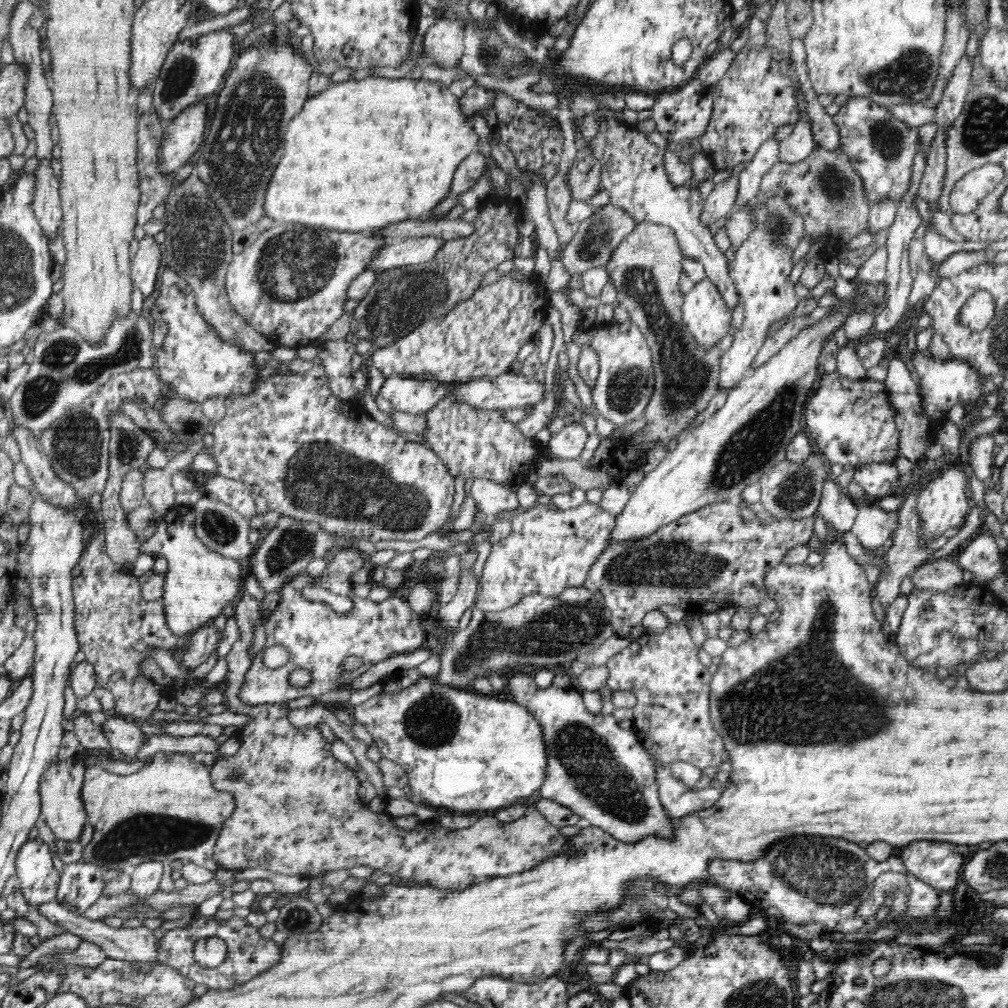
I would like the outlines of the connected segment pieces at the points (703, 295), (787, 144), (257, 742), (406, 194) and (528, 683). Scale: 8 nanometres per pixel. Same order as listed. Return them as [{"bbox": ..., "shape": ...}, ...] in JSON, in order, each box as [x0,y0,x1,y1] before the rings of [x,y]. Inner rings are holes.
[{"bbox":[683,278,731,351],"shape":[[[708,278],[683,295],[683,323],[704,351],[718,345],[729,333],[731,312],[716,285]]]},{"bbox":[778,115,816,164],"shape":[[[808,115],[800,117],[795,122],[792,133],[779,143],[778,152],[780,161],[796,164],[808,158],[816,147]]]},{"bbox":[210,589,570,890],"shape":[[[246,589],[240,592],[240,598],[235,603],[235,618],[239,628],[239,637],[232,645],[232,649],[228,653],[226,662],[228,664],[228,672],[226,675],[226,681],[223,683],[221,691],[225,694],[225,705],[228,706],[228,710],[235,714],[242,714],[249,716],[252,720],[248,725],[241,727],[241,732],[238,736],[238,743],[240,744],[239,750],[234,755],[222,756],[220,760],[216,761],[210,768],[210,779],[212,779],[212,788],[216,790],[222,790],[234,795],[236,799],[236,806],[234,806],[234,812],[232,812],[231,818],[224,824],[221,831],[221,836],[214,844],[214,854],[212,858],[218,866],[222,866],[226,869],[243,870],[245,868],[263,868],[264,870],[271,870],[272,872],[284,875],[302,875],[304,877],[314,877],[317,874],[324,874],[330,872],[330,870],[344,870],[354,868],[354,866],[370,866],[372,870],[382,870],[384,874],[393,875],[393,882],[401,882],[401,884],[413,884],[419,886],[434,886],[438,890],[464,890],[468,888],[470,884],[474,882],[480,882],[484,878],[496,878],[496,876],[510,876],[514,872],[526,872],[526,870],[532,870],[536,868],[538,864],[546,862],[548,858],[552,858],[554,854],[564,854],[566,850],[570,852],[568,844],[566,844],[566,838],[562,836],[559,828],[549,824],[546,818],[536,809],[534,806],[528,807],[525,814],[516,822],[502,823],[498,821],[493,813],[488,813],[486,816],[480,818],[476,824],[472,824],[469,828],[461,830],[446,830],[439,822],[428,822],[428,824],[418,824],[414,830],[402,830],[395,824],[395,818],[388,812],[383,811],[376,813],[370,810],[368,804],[362,803],[358,796],[358,788],[360,786],[359,778],[362,777],[360,773],[352,771],[350,767],[340,763],[340,761],[334,759],[331,752],[331,744],[326,742],[326,739],[322,737],[322,734],[318,728],[308,727],[294,727],[290,721],[288,721],[288,712],[290,708],[285,704],[264,704],[264,706],[250,706],[241,700],[241,689],[245,684],[245,676],[252,658],[254,658],[254,652],[251,652],[252,640],[254,640],[254,631],[256,623],[259,622],[261,614],[258,611],[258,601],[249,595]]]},{"bbox":[264,77,480,233],"shape":[[[366,77],[362,80],[348,79],[339,83],[332,83],[326,90],[310,96],[302,110],[292,118],[286,130],[286,154],[282,156],[280,166],[272,175],[265,194],[264,213],[275,222],[284,222],[294,225],[305,225],[311,228],[324,228],[346,233],[362,233],[363,231],[376,232],[390,224],[397,224],[404,220],[425,218],[430,215],[439,203],[444,201],[450,193],[450,184],[458,165],[473,151],[477,150],[480,136],[474,131],[470,120],[460,109],[459,97],[450,92],[450,89],[438,81],[400,78],[388,79],[385,77]]]},{"bbox":[503,669,675,842],"shape":[[[570,669],[555,671],[555,678],[549,688],[539,688],[535,678],[522,672],[515,672],[510,678],[504,676],[508,685],[503,697],[526,709],[538,720],[546,740],[548,768],[546,778],[540,786],[541,798],[550,799],[578,814],[582,822],[590,822],[603,832],[612,834],[620,842],[640,842],[646,836],[662,836],[666,840],[674,837],[675,828],[659,799],[659,784],[656,782],[657,760],[640,744],[633,730],[622,730],[620,724],[611,715],[603,716],[601,712],[593,716],[588,712],[581,692],[576,688],[574,676]]]}]

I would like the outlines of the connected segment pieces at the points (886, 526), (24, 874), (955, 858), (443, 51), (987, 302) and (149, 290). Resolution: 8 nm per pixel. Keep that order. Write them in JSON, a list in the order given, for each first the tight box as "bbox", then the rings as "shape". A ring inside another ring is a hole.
[{"bbox":[851,505,898,551],"shape":[[[879,505],[862,506],[851,531],[864,548],[874,551],[895,536],[898,520],[898,511],[887,512]]]},{"bbox":[15,840,61,909],"shape":[[[28,840],[20,847],[15,873],[30,909],[55,900],[61,873],[54,867],[52,852],[44,841]]]},{"bbox":[900,842,970,891],"shape":[[[912,842],[902,848],[900,858],[908,872],[937,891],[954,890],[962,864],[970,858],[968,846],[944,842]]]},{"bbox":[423,15,465,68],"shape":[[[440,15],[423,36],[425,52],[431,54],[441,68],[458,67],[465,49],[463,32],[460,20]]]},{"bbox":[958,291,995,331],"shape":[[[979,291],[967,297],[964,306],[958,312],[958,320],[972,331],[981,331],[994,318],[995,304],[993,296],[986,291]]]},{"bbox":[131,235,162,302],"shape":[[[151,235],[140,241],[140,249],[131,260],[131,279],[143,294],[144,302],[154,293],[158,281],[158,268],[162,260],[162,245]]]}]

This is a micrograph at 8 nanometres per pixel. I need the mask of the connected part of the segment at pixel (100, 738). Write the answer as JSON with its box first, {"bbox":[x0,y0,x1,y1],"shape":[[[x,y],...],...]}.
{"bbox":[64,714,112,750],"shape":[[[74,714],[70,720],[64,722],[65,732],[73,732],[86,750],[112,750],[108,739],[101,728],[92,722],[88,714]]]}

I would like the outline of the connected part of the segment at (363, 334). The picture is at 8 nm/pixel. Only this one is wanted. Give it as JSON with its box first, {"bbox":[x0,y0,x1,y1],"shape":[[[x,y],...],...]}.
{"bbox":[349,203,524,348],"shape":[[[516,203],[504,208],[490,204],[486,212],[479,211],[472,236],[444,241],[436,257],[426,264],[402,266],[380,273],[374,286],[370,286],[370,291],[353,311],[349,337],[354,343],[372,341],[375,348],[383,348],[397,342],[424,322],[442,317],[457,304],[468,300],[480,288],[484,275],[511,259],[521,237],[516,229],[524,219],[521,208]]]}

